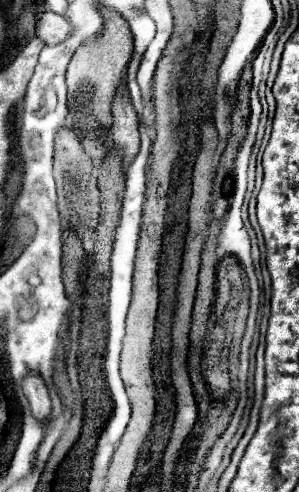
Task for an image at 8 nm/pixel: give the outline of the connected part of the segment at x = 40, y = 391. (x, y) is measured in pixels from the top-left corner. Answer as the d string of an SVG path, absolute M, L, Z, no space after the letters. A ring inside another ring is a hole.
M28 374L24 380L22 380L22 390L30 402L30 408L32 408L32 414L40 420L40 422L46 422L48 416L50 416L50 396L48 396L48 390L42 382L40 376L36 374Z

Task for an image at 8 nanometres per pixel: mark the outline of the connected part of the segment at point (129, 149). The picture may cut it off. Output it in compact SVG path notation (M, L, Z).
M120 84L120 92L116 92L116 100L112 102L112 140L124 150L124 166L132 162L138 154L140 136L138 136L138 116L130 102L126 84Z

